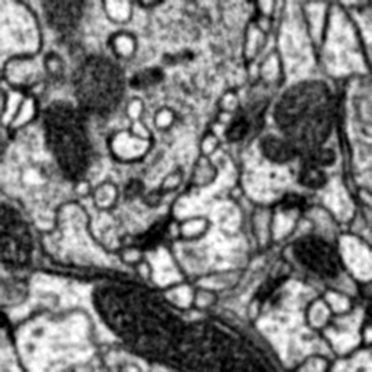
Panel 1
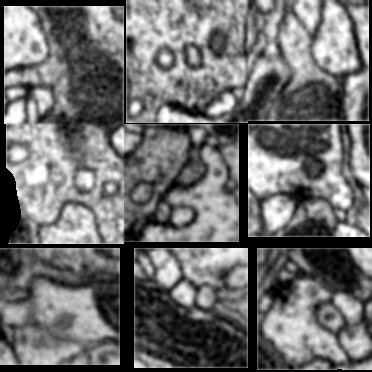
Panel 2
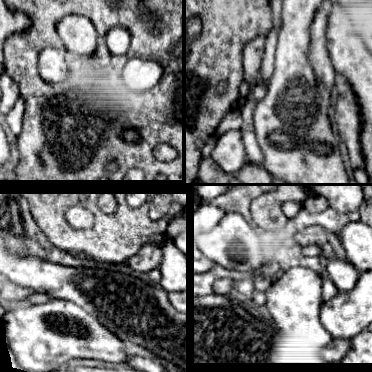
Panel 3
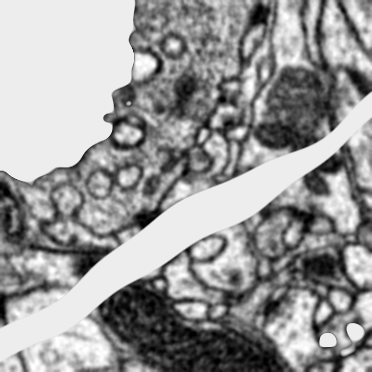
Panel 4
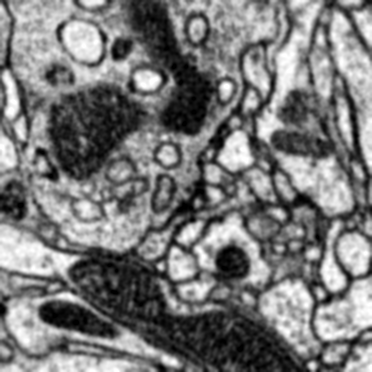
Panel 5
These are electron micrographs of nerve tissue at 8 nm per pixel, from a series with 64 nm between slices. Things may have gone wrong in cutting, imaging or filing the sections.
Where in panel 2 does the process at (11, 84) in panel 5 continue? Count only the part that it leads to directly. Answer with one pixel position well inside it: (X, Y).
(15, 117)

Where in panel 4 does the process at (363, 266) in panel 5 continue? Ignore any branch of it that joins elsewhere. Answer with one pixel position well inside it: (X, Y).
(362, 267)

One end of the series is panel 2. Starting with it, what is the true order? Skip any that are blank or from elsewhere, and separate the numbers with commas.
2, 1, 4, 3, 5

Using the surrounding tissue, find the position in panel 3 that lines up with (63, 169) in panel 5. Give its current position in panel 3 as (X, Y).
(59, 163)

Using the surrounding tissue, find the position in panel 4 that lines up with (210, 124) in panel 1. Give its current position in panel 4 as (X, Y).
(204, 114)

